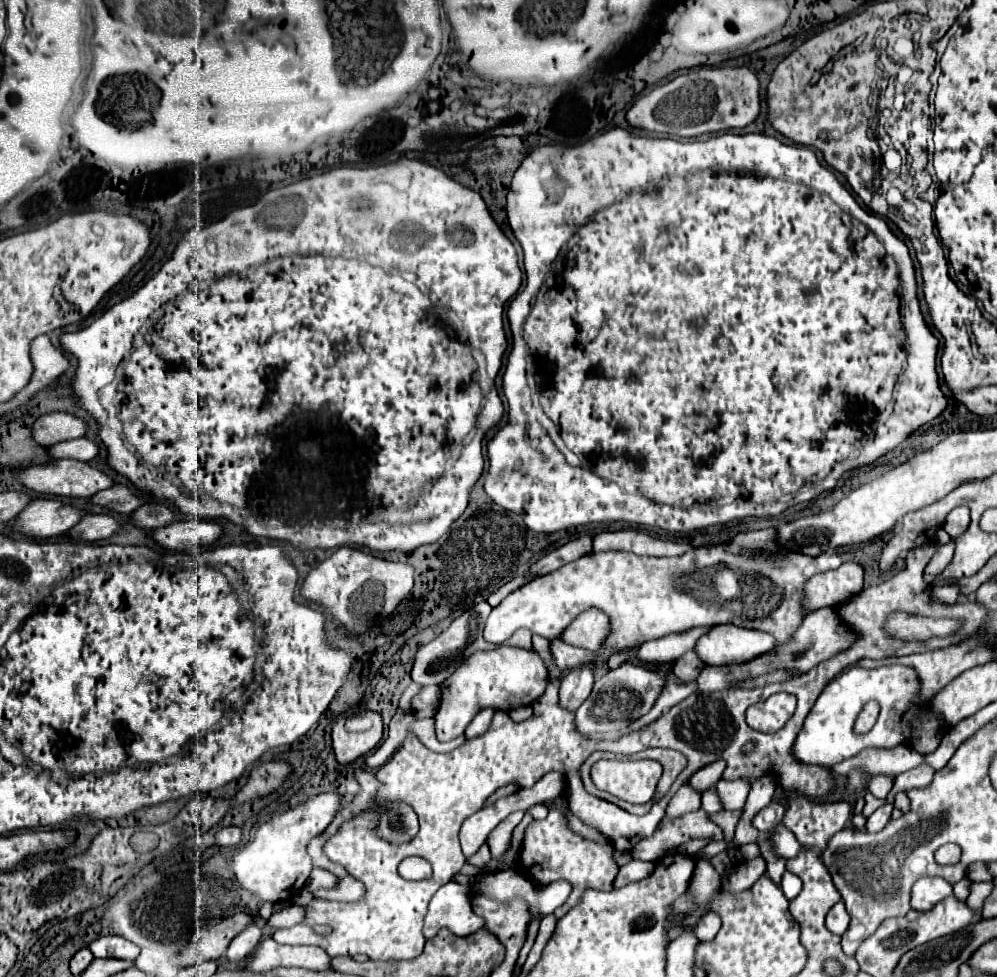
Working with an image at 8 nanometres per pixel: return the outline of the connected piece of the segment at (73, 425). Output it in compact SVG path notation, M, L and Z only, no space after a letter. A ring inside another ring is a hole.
M52 412L40 416L32 426L32 438L40 446L52 446L64 440L80 438L86 432L86 424L66 412Z

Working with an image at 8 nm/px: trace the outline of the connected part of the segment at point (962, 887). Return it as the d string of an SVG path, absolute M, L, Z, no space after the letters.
M968 876L962 878L958 884L954 884L954 896L956 896L958 900L966 902L966 898L968 898L968 894L970 894L970 886L972 886L972 880L970 880Z

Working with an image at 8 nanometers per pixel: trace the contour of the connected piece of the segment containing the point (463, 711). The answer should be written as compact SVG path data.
M500 644L494 650L482 650L476 656L464 660L454 670L454 674L440 684L442 698L434 714L436 736L440 742L446 742L464 734L466 726L482 708L510 712L518 706L528 706L544 694L546 684L548 684L548 670L542 666L542 660L536 652L510 650Z

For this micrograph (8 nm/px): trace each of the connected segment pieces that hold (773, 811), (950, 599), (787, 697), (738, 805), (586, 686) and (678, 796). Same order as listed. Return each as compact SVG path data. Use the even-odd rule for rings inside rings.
M770 802L752 818L752 826L758 828L760 832L772 832L776 826L782 824L782 818L784 818L784 806L778 802Z
M932 586L930 598L936 596L940 604L954 604L958 600L958 588L956 586Z
M788 692L772 694L770 698L752 704L746 710L746 722L758 732L776 732L780 730L796 710L796 696Z
M720 780L716 790L720 796L720 802L724 804L726 810L739 810L745 805L749 794L750 784L745 780L733 781Z
M580 668L580 670L570 670L560 682L560 692L558 692L560 706L572 712L572 710L576 710L576 708L588 698L588 694L592 692L594 678L592 678L590 668Z
M684 784L672 796L672 800L666 808L666 814L668 814L668 818L678 818L678 816L684 816L688 812L696 812L698 808L700 808L700 794L690 784Z

